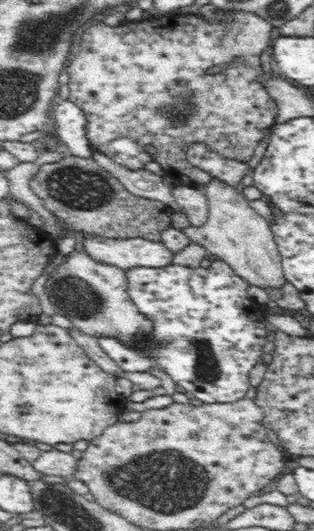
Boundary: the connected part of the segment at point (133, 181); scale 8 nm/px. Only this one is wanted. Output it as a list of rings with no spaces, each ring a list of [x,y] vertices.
[[[94,151],[94,160],[115,176],[132,194],[143,199],[161,200],[176,210],[176,202],[170,193],[169,180],[144,168],[130,170],[127,166],[113,162],[103,152]]]

